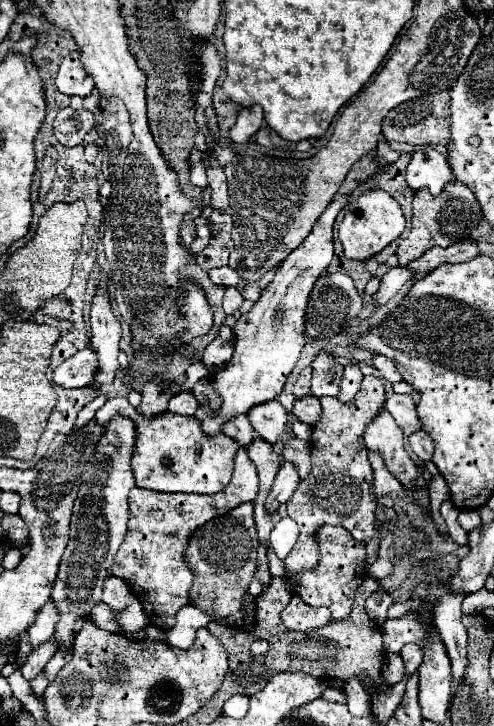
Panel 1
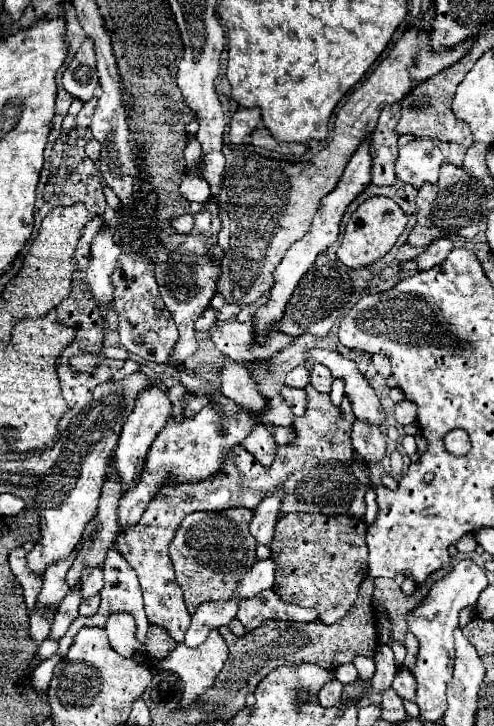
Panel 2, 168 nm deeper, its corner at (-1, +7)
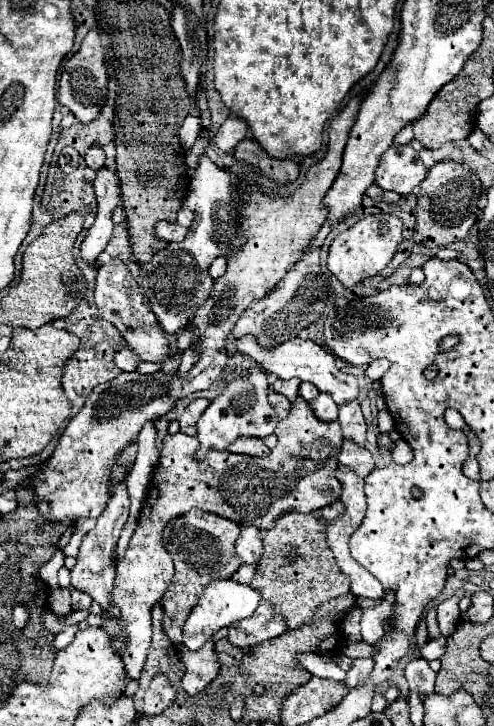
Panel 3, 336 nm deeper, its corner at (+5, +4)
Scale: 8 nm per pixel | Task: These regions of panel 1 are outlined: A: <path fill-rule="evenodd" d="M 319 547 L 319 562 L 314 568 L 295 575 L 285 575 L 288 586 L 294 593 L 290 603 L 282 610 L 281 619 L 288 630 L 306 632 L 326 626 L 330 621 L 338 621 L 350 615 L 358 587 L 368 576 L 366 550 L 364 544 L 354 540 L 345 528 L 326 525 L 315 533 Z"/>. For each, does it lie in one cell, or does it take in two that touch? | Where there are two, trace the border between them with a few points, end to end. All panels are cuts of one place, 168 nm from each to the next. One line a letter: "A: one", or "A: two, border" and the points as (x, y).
A: two, border (294, 594), (298, 594), (311, 605), (326, 606), (333, 620)

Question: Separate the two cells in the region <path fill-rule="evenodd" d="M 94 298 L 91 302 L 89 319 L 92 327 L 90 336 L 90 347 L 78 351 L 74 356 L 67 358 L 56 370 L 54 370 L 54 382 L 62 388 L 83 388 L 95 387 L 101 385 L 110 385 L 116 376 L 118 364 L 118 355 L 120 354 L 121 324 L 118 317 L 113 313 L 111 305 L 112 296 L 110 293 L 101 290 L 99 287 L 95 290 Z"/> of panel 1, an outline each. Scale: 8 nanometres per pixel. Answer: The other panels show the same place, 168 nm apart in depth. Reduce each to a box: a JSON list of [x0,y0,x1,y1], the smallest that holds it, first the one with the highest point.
[[89,290,121,388],[54,347,97,389]]

